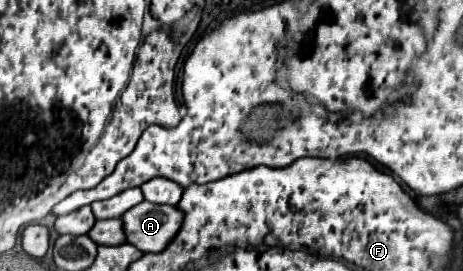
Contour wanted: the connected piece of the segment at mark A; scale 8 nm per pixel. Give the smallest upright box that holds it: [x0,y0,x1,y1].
[122,202,182,252]

